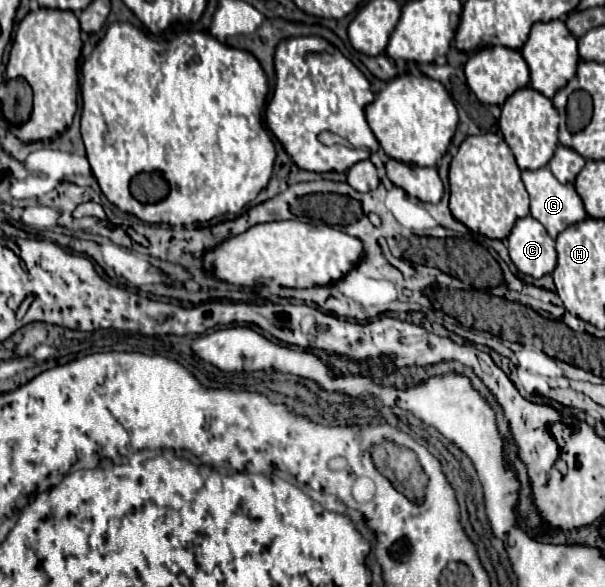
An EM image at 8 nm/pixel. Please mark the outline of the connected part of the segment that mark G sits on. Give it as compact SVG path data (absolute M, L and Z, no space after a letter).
M541 167L537 171L523 171L523 183L531 197L531 215L547 229L547 233L555 239L565 227L579 223L587 217L587 211L583 207L581 197L577 195L575 187L571 183L559 183L555 175L549 171L549 167Z

